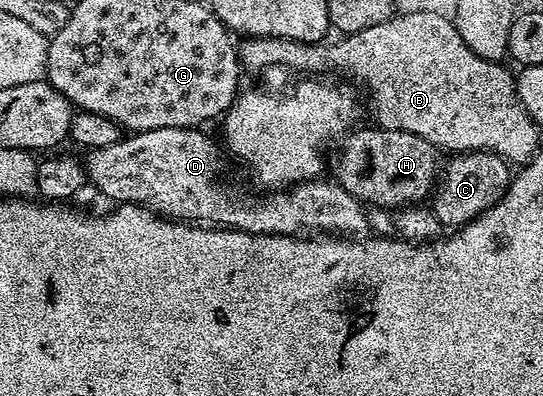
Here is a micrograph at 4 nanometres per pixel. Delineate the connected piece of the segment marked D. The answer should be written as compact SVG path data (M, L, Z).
M187 126L139 130L122 136L115 144L107 144L107 148L88 151L83 158L88 185L94 186L103 197L110 198L113 204L145 206L170 220L232 224L251 234L297 236L313 231L361 236L371 226L363 203L325 176L298 182L292 188L282 189L285 190L282 194L269 194L261 199L253 194L232 194L228 184L221 182L222 147L217 147L205 132Z

